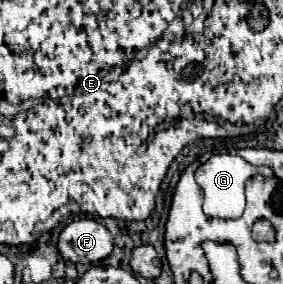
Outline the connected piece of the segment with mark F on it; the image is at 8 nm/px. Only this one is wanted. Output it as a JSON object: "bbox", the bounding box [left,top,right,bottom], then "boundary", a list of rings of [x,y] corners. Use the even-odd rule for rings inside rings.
{"bbox":[58,219,114,263],"boundary":[[[94,219],[72,221],[58,239],[60,255],[72,263],[98,263],[106,259],[112,249],[114,239],[110,231]]]}

